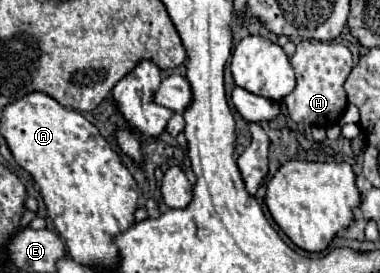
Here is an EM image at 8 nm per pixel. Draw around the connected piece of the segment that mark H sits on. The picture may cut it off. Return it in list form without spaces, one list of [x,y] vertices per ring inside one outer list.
[[[302,40],[296,46],[294,56],[290,58],[296,72],[296,88],[280,100],[288,108],[288,114],[294,122],[304,122],[312,126],[328,128],[338,124],[342,112],[346,110],[346,92],[344,80],[350,74],[354,60],[348,46],[338,42],[320,42],[320,40]]]

